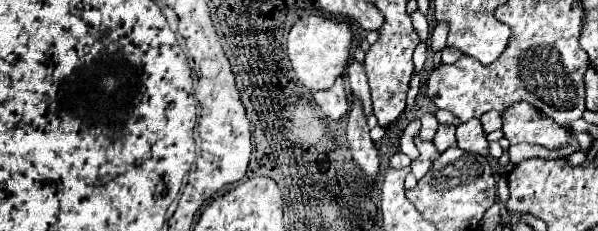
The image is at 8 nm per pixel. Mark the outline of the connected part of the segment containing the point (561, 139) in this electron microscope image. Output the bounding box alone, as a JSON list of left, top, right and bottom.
[503,102,573,148]

